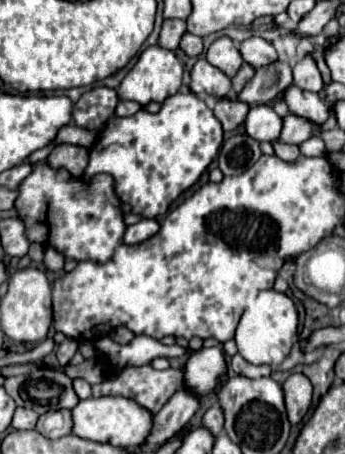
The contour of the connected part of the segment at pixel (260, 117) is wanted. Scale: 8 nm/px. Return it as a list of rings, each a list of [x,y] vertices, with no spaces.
[[[255,105],[243,121],[245,133],[255,141],[273,141],[281,133],[281,117],[269,105]]]

